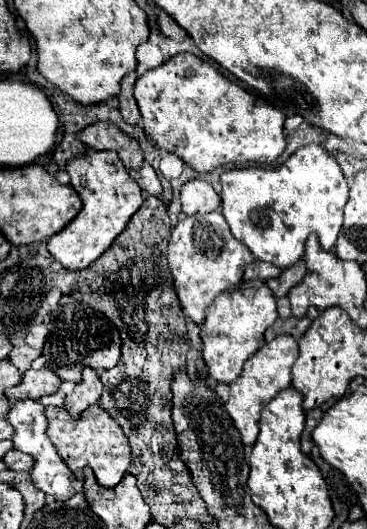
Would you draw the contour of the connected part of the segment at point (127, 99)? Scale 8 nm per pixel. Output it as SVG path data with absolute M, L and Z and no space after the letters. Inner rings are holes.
M134 71L128 73L128 75L122 79L122 91L120 91L120 95L118 95L118 99L120 99L120 113L122 113L124 121L130 123L130 125L136 125L136 123L140 121L140 109L138 109L138 105L136 105L134 95L132 95L136 77L138 77L138 75L136 75Z

